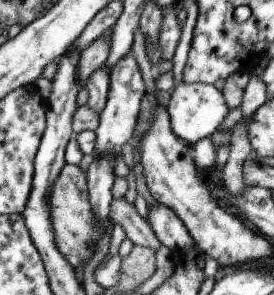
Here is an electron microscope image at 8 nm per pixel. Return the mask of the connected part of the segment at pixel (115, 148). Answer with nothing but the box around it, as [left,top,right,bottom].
[94,51,146,178]

